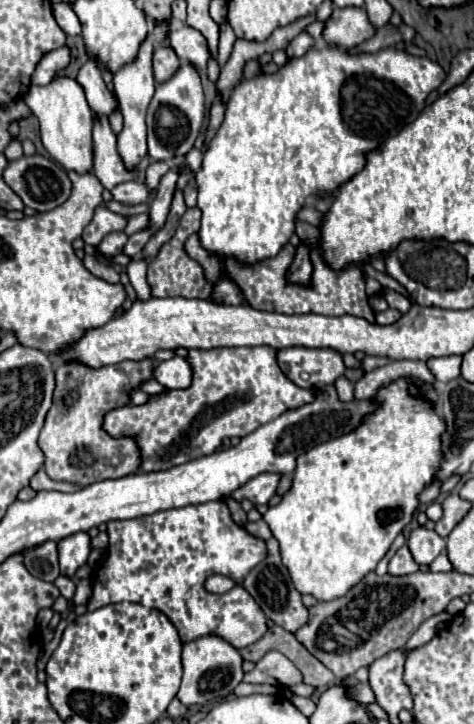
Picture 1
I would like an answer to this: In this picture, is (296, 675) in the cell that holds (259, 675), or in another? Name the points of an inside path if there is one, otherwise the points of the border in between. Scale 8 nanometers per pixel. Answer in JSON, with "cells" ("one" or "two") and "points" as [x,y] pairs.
{"cells":"one","points":[[281,674]]}

